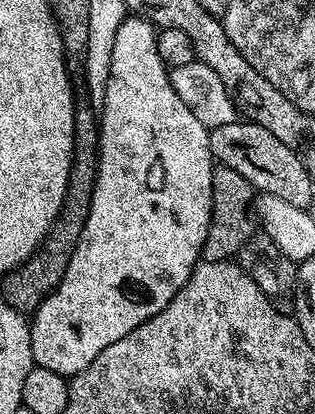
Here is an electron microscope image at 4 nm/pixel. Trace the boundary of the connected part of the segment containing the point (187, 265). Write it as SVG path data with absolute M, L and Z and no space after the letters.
M127 17L119 25L119 29L115 35L113 42L113 52L111 53L111 73L109 80L105 86L105 103L99 109L99 134L97 136L97 180L95 181L95 189L91 197L91 205L87 213L87 225L83 225L83 233L79 237L79 241L75 245L75 253L71 253L71 261L67 261L67 269L63 273L63 281L59 281L59 285L42 303L40 303L36 311L31 315L31 326L29 328L29 336L31 337L31 353L33 354L33 362L36 366L43 369L51 369L51 373L59 373L66 377L72 377L79 374L83 369L87 369L87 365L91 365L91 361L95 361L95 357L99 357L99 353L103 349L107 349L107 345L115 345L115 341L119 341L119 337L127 337L127 333L131 333L131 329L135 329L139 325L143 325L151 317L155 317L155 313L159 313L163 309L167 309L167 305L175 297L175 293L179 293L179 289L183 289L183 285L187 285L187 281L191 277L191 273L197 268L197 264L201 259L201 246L207 237L207 225L211 221L211 173L215 166L215 160L211 149L209 148L209 132L210 128L203 125L203 121L199 121L199 117L195 117L195 113L191 113L191 109L187 109L187 105L183 105L183 101L179 101L179 93L175 93L175 89L169 80L170 68L165 66L164 61L159 57L157 52L157 31L153 24L148 23L146 19L140 17Z

